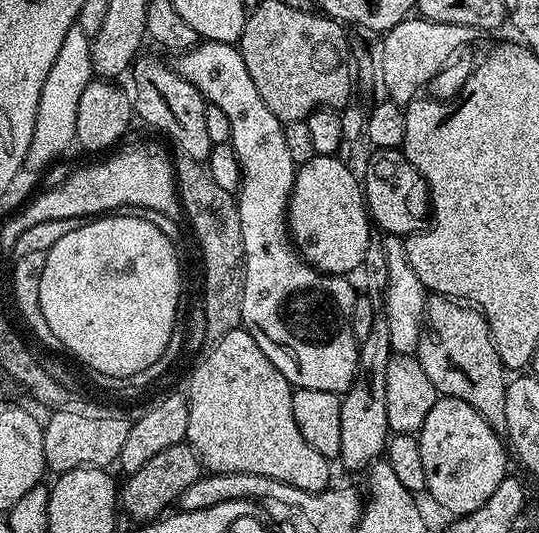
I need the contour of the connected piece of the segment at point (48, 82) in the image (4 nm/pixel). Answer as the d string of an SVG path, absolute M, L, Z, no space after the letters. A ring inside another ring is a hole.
M77 24L64 35L64 43L48 70L48 79L44 79L44 87L40 90L40 103L36 107L36 127L32 131L32 143L28 147L25 168L42 169L50 165L69 145L75 144L76 111L80 108L80 95L84 95L84 87L95 80L90 54L91 38L80 31Z

